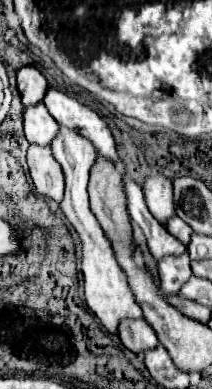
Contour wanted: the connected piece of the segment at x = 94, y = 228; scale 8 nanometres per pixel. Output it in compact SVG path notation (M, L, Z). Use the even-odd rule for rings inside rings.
M60 126L58 136L54 136L52 140L52 152L54 152L54 158L60 162L66 176L66 192L64 192L64 200L60 208L68 224L78 232L82 240L82 274L84 274L84 288L86 288L86 304L102 322L102 326L110 334L116 334L124 318L142 318L142 308L136 304L134 294L128 286L126 274L116 262L112 244L106 238L98 220L92 216L92 210L88 204L86 186L88 186L88 176L96 158L94 146L90 144L90 140L86 140L86 136L78 136L78 132L70 132L70 128Z

